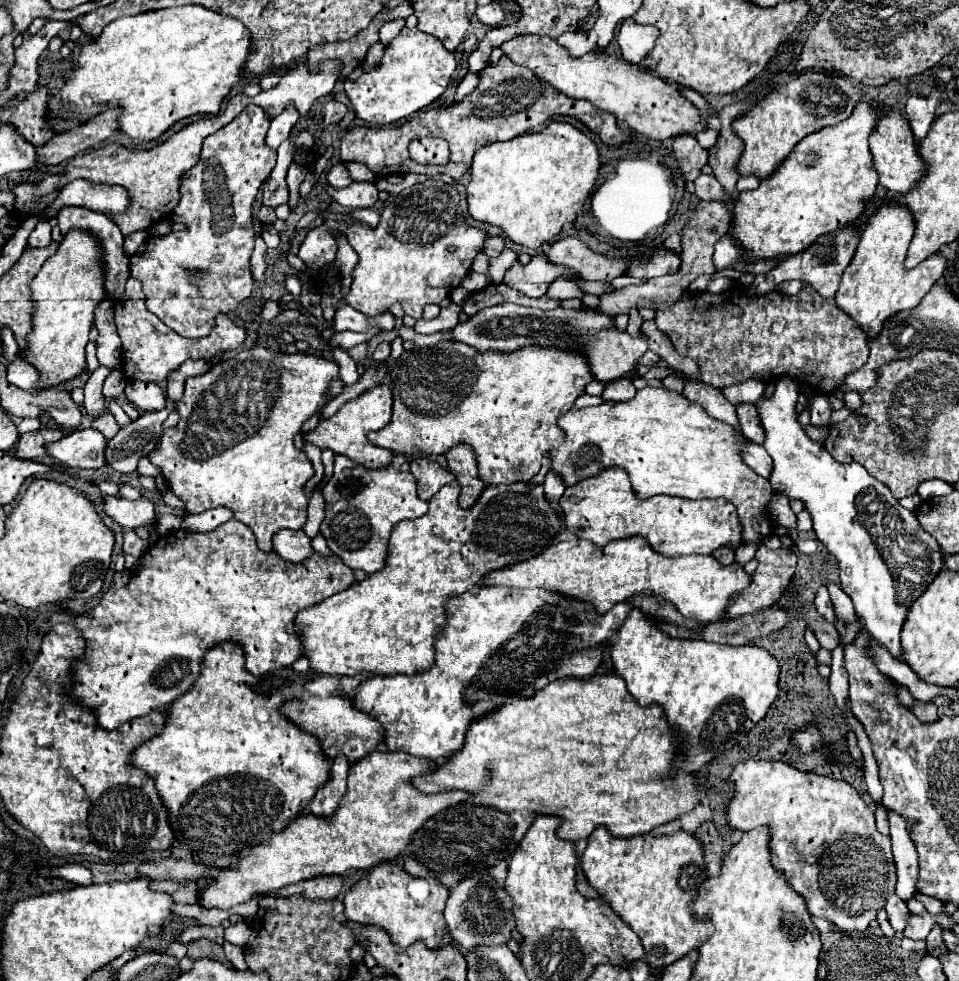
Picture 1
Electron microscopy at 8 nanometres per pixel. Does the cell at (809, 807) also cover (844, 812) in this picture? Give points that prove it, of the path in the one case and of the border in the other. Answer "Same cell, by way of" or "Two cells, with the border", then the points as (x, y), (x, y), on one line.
Same cell, by way of (827, 805)

